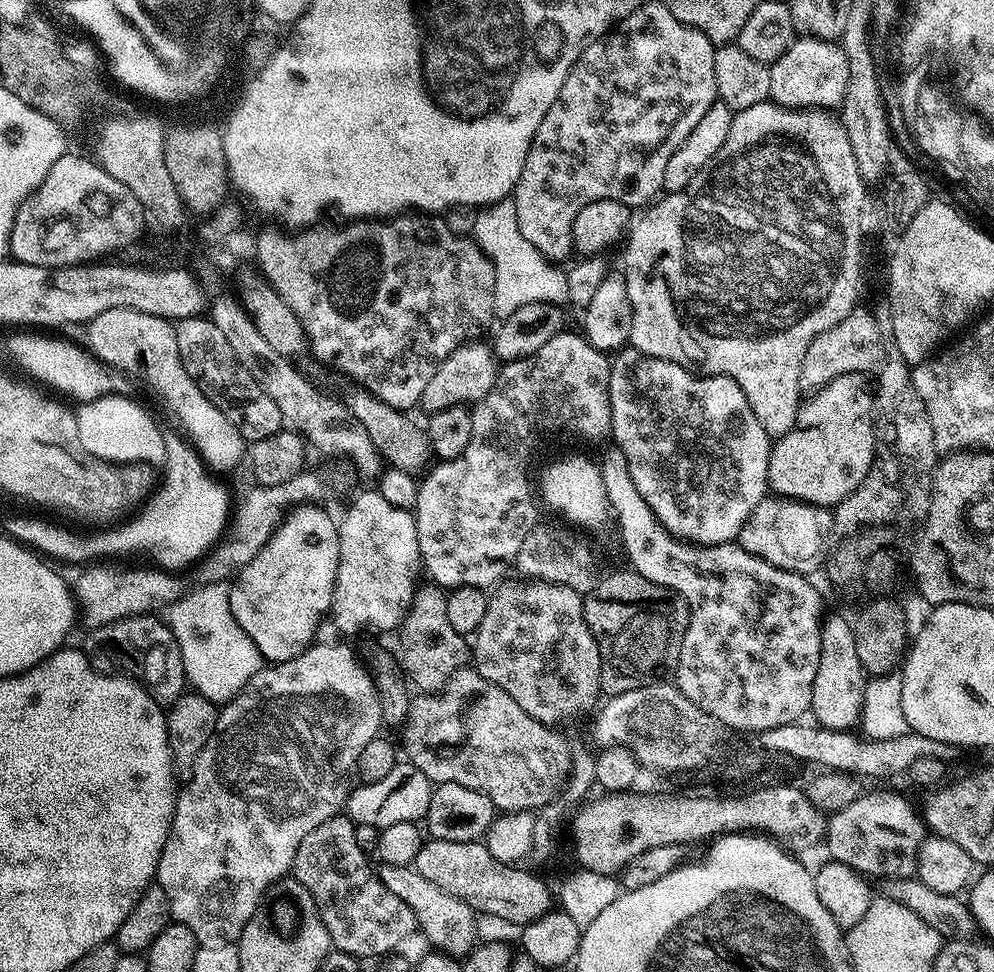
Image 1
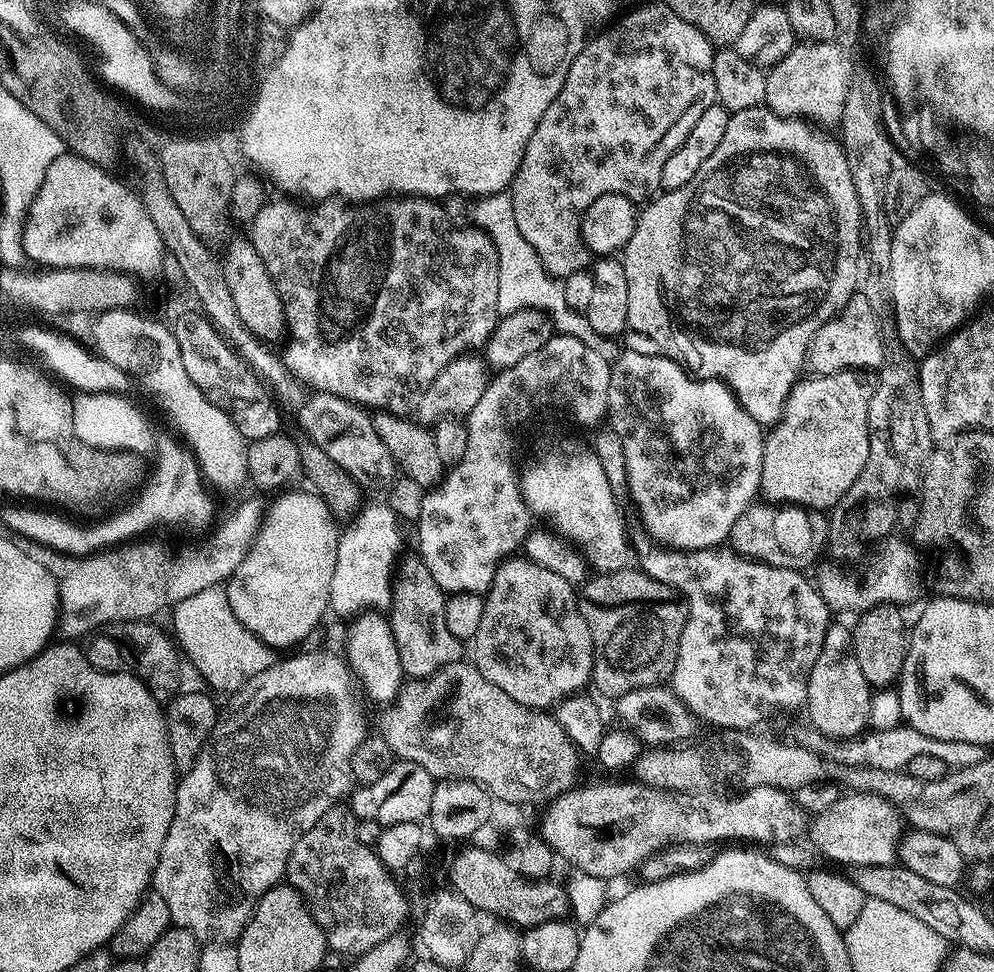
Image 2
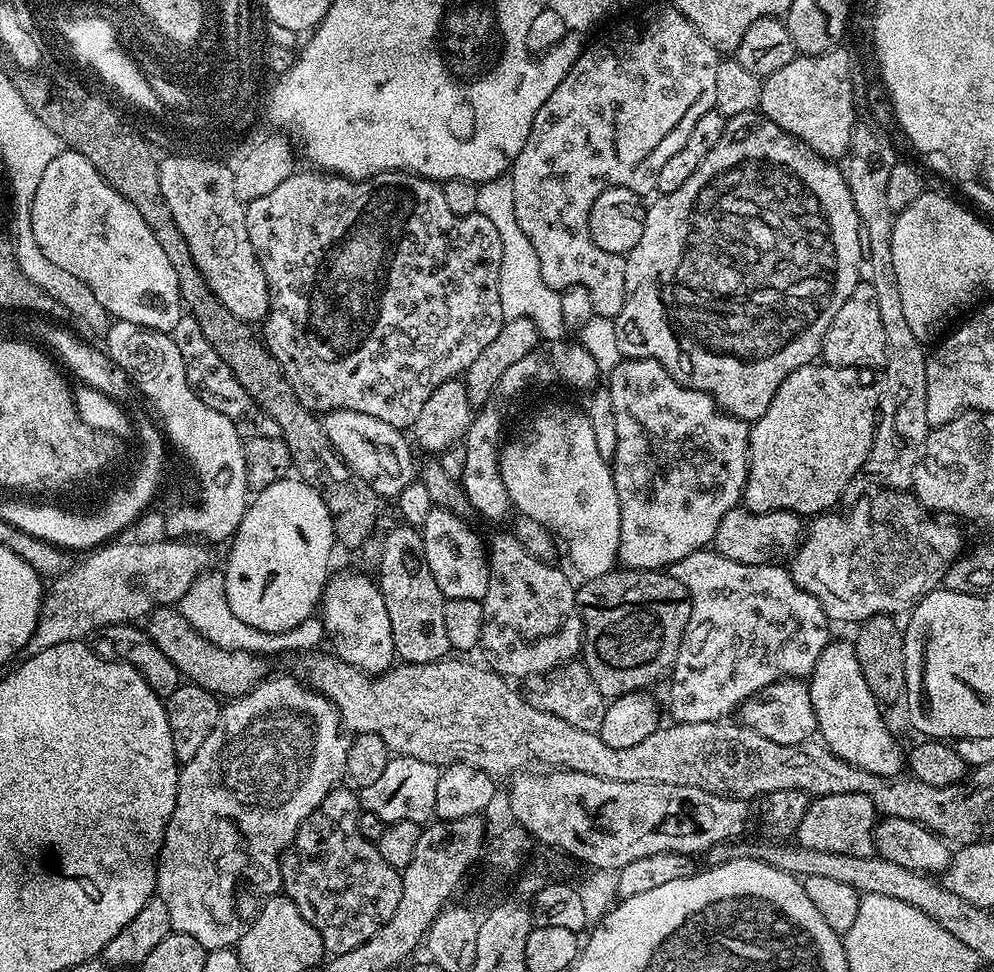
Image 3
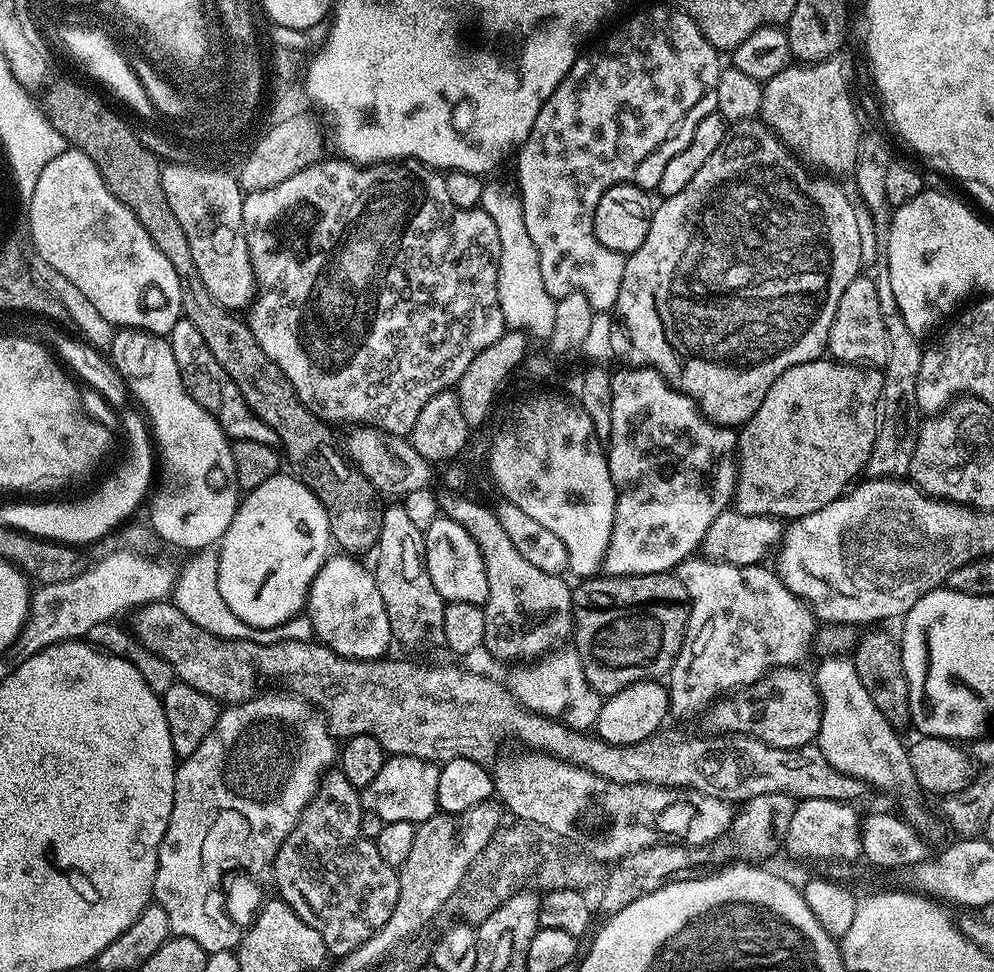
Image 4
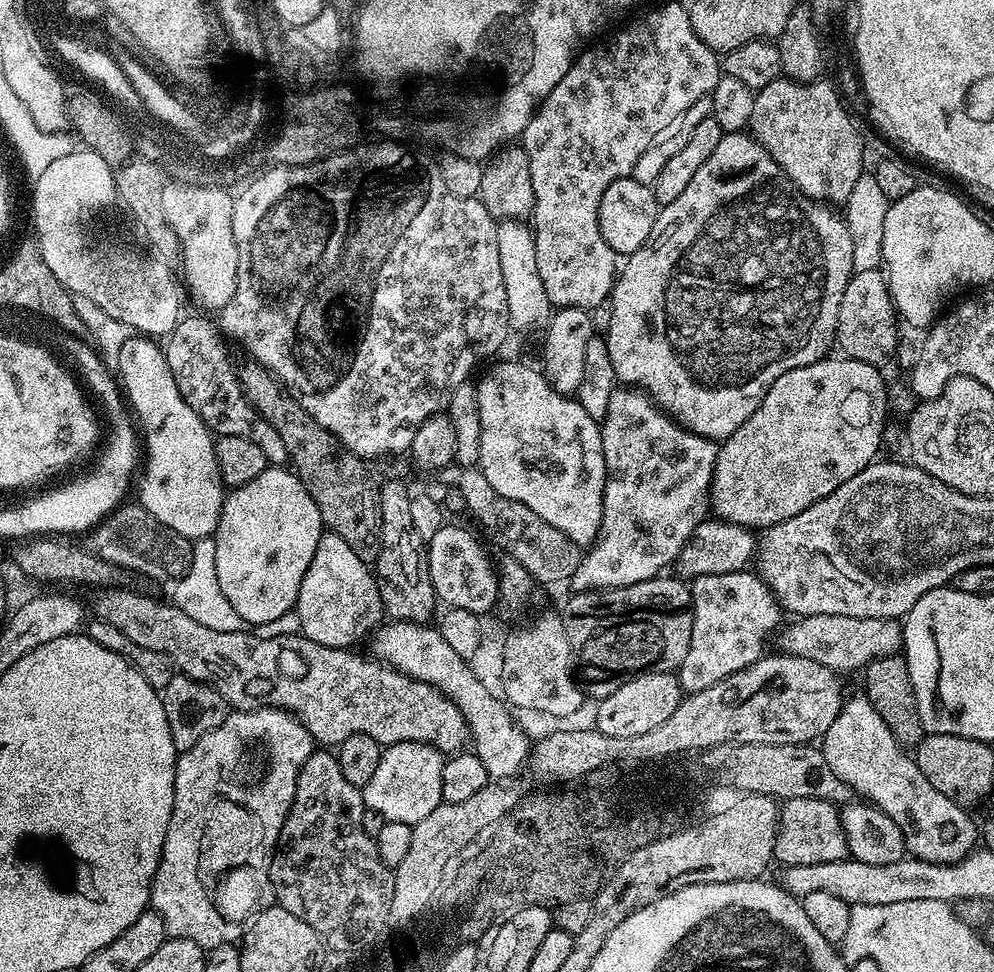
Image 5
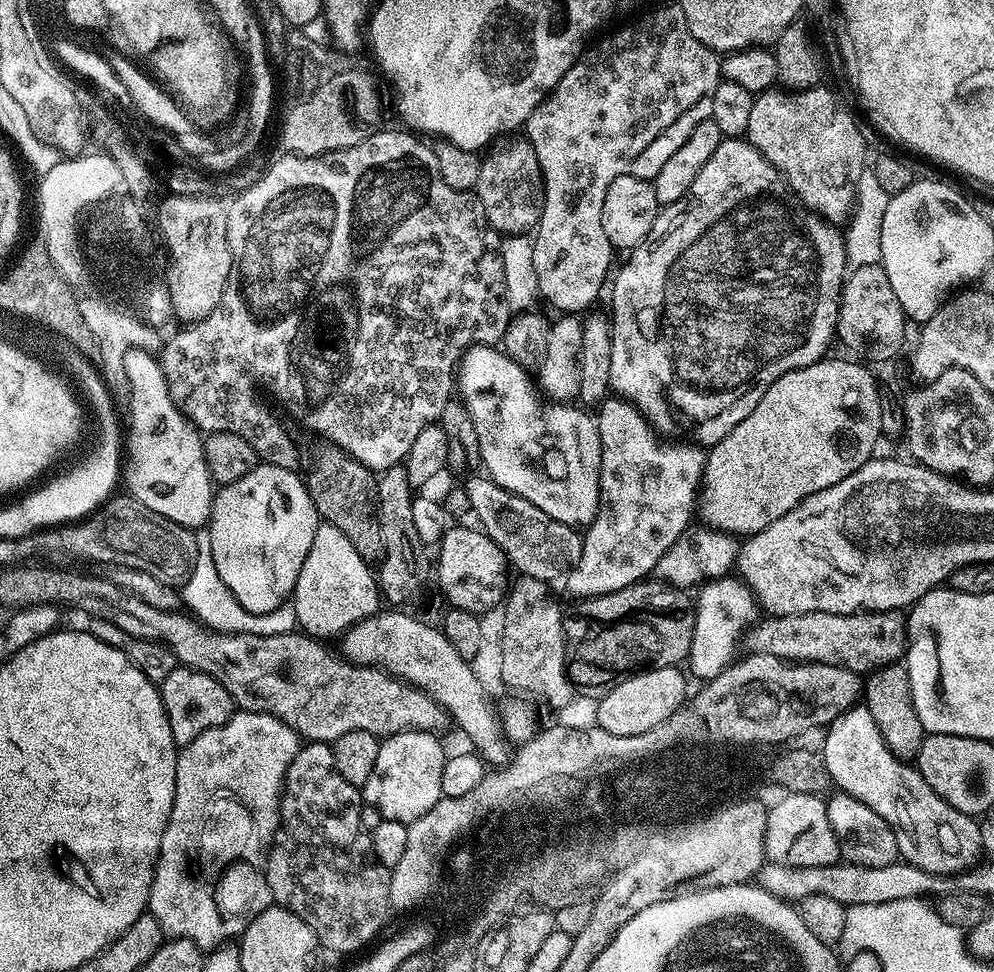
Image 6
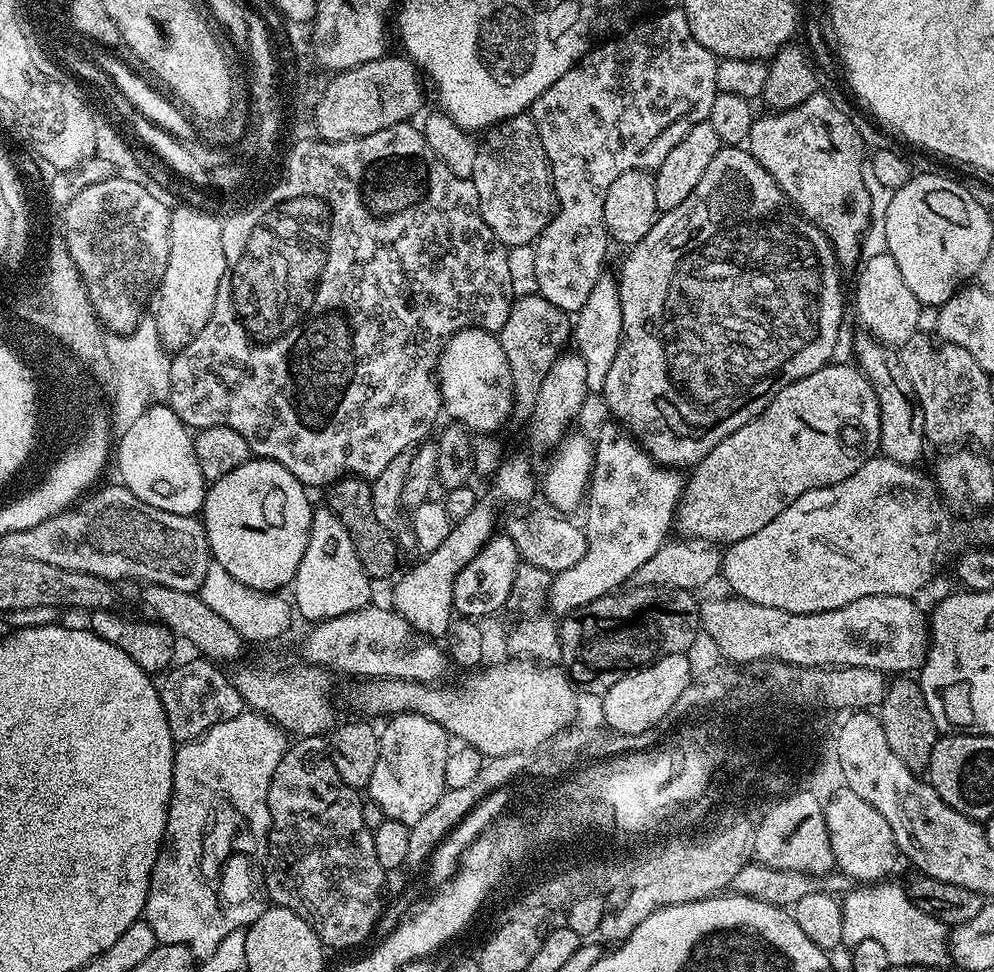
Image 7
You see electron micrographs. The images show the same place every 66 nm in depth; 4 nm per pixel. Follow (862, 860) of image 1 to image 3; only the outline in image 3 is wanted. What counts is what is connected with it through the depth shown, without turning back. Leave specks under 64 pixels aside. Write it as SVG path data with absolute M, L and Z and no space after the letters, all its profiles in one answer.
M834 794L813 799L808 809L802 814L800 824L796 826L794 840L801 848L833 852L834 854L854 854L855 856L871 856L874 852L874 829L878 823L878 813L872 799L862 794Z

